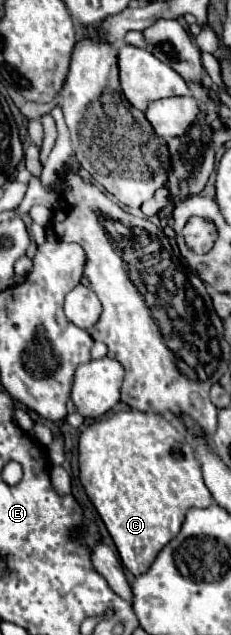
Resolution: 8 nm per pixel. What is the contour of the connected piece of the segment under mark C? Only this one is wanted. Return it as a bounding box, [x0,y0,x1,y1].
[78,411,214,575]

